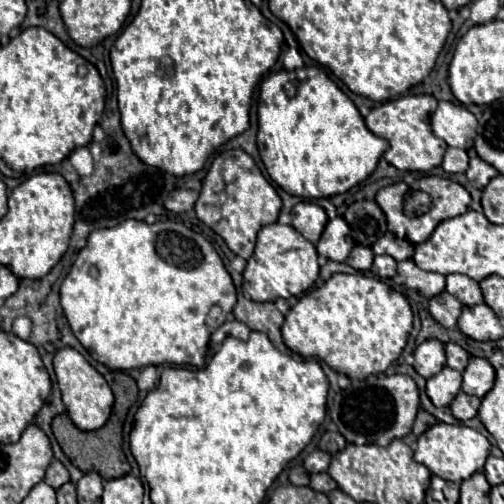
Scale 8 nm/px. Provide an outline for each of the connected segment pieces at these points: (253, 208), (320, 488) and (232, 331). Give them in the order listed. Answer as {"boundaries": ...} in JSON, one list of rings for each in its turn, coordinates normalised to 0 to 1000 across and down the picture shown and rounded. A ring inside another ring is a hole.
{"boundaries":[[[[474,294],[427,310],[403,357],[399,389],[387,405],[391,433],[423,460],[431,460],[446,476],[454,496],[462,496],[478,512],[494,512],[502,504],[510,460],[522,448],[542,444],[554,429],[554,417],[558,417],[554,385],[526,357],[502,313]]],[[[633,937],[633,940],[617,940],[617,960],[613,960],[621,972],[629,976],[641,976],[641,980],[653,980],[657,972],[669,968],[669,956],[649,940],[649,937]]],[[[450,635],[446,643],[438,643],[438,647],[419,663],[419,679],[438,683],[450,667],[462,667],[462,671],[474,671],[474,675],[490,675],[490,671],[494,671],[494,659],[498,659],[498,655],[494,655],[482,639]]]]}

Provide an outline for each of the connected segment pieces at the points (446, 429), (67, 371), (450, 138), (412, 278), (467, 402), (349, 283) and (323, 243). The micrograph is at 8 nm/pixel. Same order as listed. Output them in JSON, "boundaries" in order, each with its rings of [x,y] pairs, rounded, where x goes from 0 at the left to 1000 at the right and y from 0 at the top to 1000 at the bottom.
{"boundaries":[[[[867,837],[827,869],[827,889],[819,897],[819,909],[831,921],[843,921],[863,944],[875,944],[895,956],[915,956],[927,952],[935,940],[958,933],[958,921],[970,905],[970,889],[974,881],[954,857],[927,849],[919,841],[895,845],[895,841]]],[[[121,690],[105,710],[105,730],[117,758],[125,802],[145,841],[161,853],[200,849],[212,837],[224,806],[224,778],[208,758],[208,750],[149,690]]],[[[871,202],[855,230],[855,254],[867,274],[919,298],[931,298],[946,270],[942,230],[927,214],[899,202]]],[[[819,516],[792,520],[788,540],[804,552],[804,567],[827,575],[843,591],[871,587],[883,575],[883,548],[835,536]]],[[[911,778],[903,786],[903,794],[895,798],[895,817],[907,833],[931,833],[946,821],[950,802],[954,802],[954,794],[946,786],[931,786],[923,778]]],[[[661,544],[641,567],[613,575],[593,591],[593,599],[569,619],[565,639],[558,647],[565,687],[605,710],[637,710],[665,738],[677,738],[692,750],[724,754],[736,742],[764,738],[796,702],[808,683],[808,667],[815,659],[819,619],[808,591],[764,560],[748,552],[732,552],[720,544]]],[[[669,429],[665,437],[653,437],[641,464],[637,464],[637,476],[629,480],[629,500],[653,516],[665,516],[665,520],[681,520],[696,492],[700,492],[700,472],[692,464],[692,448],[688,440]]]]}

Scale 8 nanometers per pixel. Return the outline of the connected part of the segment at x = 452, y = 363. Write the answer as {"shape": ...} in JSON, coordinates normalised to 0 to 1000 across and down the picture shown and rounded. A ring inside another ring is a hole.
{"shape":[[[887,679],[883,683],[883,702],[887,702],[887,726],[899,730],[899,734],[911,734],[919,738],[923,726],[927,726],[927,714],[931,714],[931,702],[903,679]]]}

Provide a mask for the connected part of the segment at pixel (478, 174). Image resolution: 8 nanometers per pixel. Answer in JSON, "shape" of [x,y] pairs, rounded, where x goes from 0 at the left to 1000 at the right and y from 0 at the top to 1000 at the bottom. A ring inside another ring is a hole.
{"shape":[[[950,310],[935,313],[931,333],[927,333],[927,341],[923,341],[931,365],[935,365],[938,373],[950,373],[950,377],[958,377],[958,373],[966,369],[966,361],[970,361],[974,353],[982,353],[986,345],[990,345],[990,341],[986,341],[974,325],[966,325],[962,317],[954,317]]]}

